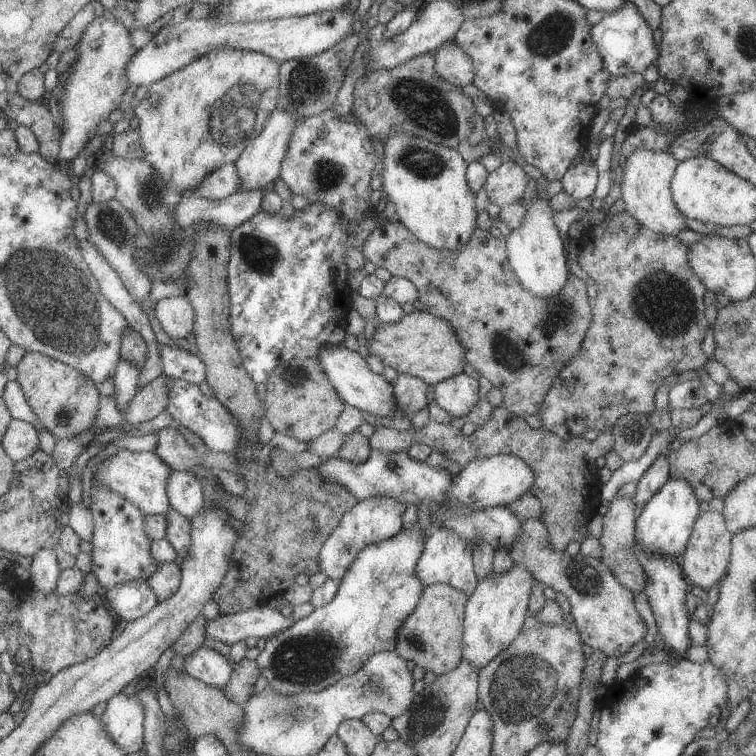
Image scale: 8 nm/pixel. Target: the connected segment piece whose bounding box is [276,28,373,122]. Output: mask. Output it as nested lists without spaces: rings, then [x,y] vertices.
[[[361,28],[358,32],[353,31],[343,41],[338,42],[331,49],[321,54],[281,62],[278,66],[278,99],[276,108],[280,111],[285,110],[291,115],[296,113],[296,116],[300,117],[299,122],[307,117],[312,117],[331,109],[334,98],[341,88],[345,68],[349,66],[355,48],[365,41],[370,45],[373,44],[369,39],[369,29]]]

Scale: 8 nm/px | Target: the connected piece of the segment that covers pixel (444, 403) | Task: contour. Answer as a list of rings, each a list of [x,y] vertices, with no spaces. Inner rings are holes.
[[[462,372],[434,384],[433,392],[435,402],[452,417],[469,414],[480,397],[477,381]]]

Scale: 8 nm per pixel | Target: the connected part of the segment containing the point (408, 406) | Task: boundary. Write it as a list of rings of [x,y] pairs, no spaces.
[[[398,374],[392,384],[396,406],[401,410],[401,416],[409,419],[417,410],[427,406],[428,400],[425,392],[427,392],[426,382],[409,375]]]

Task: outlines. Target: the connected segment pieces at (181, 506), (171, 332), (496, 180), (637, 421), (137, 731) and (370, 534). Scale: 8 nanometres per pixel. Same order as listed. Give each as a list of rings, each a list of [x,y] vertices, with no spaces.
[[[174,470],[166,480],[170,507],[190,519],[202,506],[202,488],[191,473]]]
[[[184,294],[156,301],[154,314],[160,327],[173,342],[177,338],[185,338],[192,332],[193,309]]]
[[[507,160],[488,173],[483,188],[490,202],[502,207],[520,200],[528,179],[515,161]]]
[[[629,413],[614,420],[609,430],[614,436],[612,451],[623,461],[637,460],[654,435],[648,415]]]
[[[114,694],[107,700],[100,716],[107,734],[127,753],[136,753],[142,746],[144,710],[136,694]]]
[[[377,495],[356,501],[347,512],[343,513],[341,520],[319,549],[318,563],[321,572],[328,579],[339,582],[347,567],[364,546],[391,538],[402,529],[405,509],[406,506],[399,499],[389,495]]]

